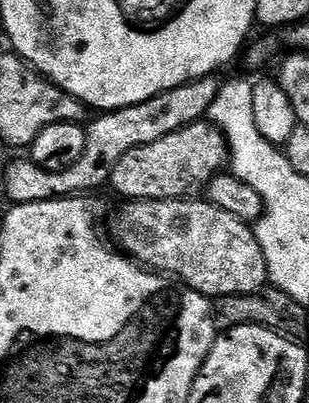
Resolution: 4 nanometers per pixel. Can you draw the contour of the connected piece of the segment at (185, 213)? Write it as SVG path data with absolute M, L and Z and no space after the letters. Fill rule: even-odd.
M206 199L128 200L120 205L111 216L110 239L118 251L144 268L170 274L208 298L253 294L268 283L265 254L257 242L252 225L233 218L233 214L207 203Z

